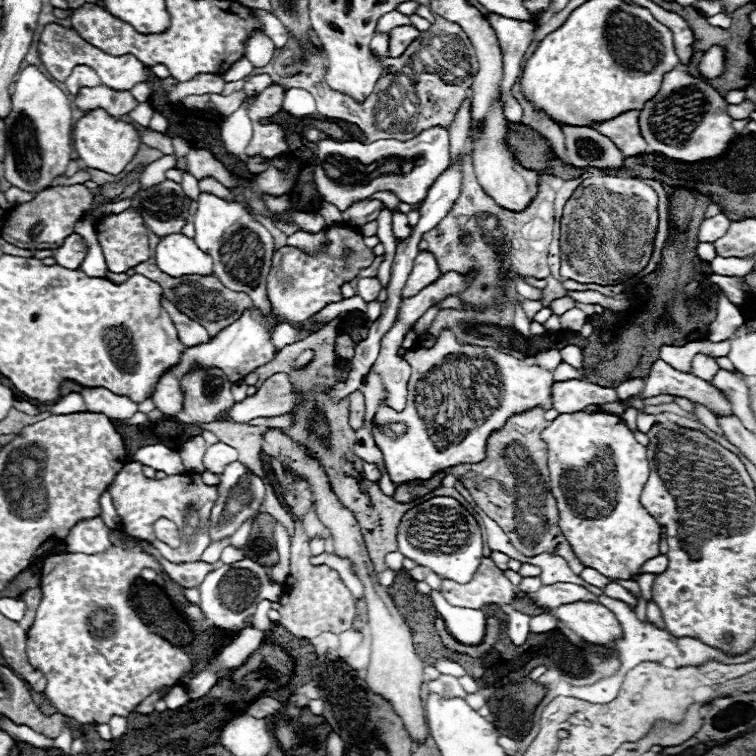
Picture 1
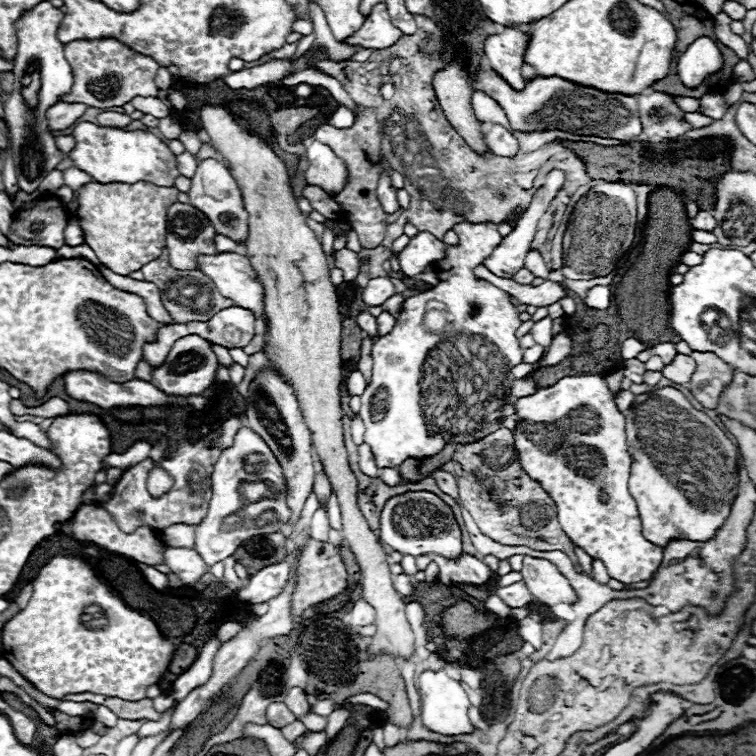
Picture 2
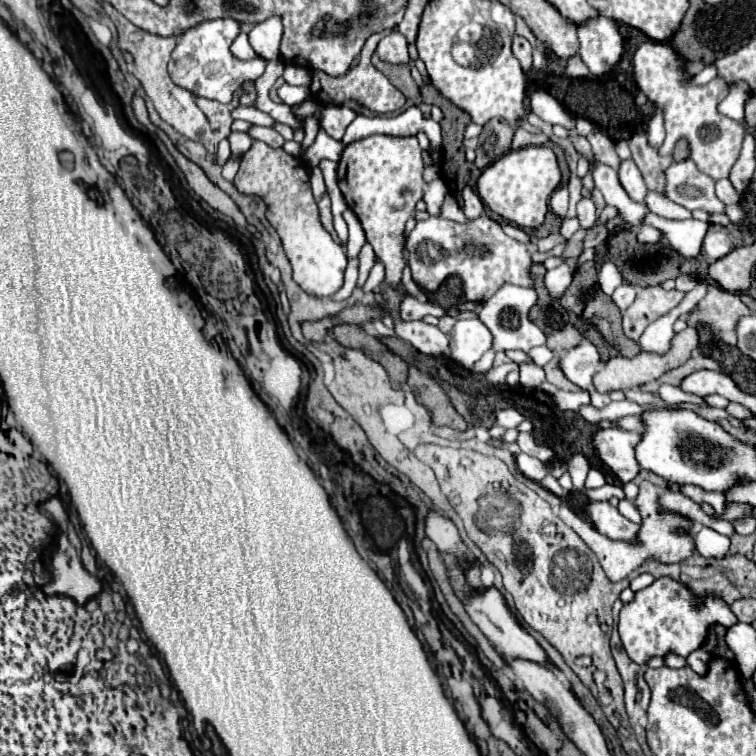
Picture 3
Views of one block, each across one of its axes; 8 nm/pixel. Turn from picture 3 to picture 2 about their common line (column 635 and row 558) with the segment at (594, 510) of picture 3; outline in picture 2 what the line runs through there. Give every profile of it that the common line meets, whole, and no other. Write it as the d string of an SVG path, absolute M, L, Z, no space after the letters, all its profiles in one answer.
M524 556L522 564L522 580L532 592L532 596L542 604L556 604L556 602L574 602L576 594L568 580L556 570L556 566L544 558Z

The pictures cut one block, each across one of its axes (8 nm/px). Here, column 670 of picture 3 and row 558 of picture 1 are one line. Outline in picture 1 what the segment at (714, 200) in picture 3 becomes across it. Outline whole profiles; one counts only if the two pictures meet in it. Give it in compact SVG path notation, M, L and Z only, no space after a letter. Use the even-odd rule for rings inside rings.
M128 462L114 478L110 484L110 496L114 502L114 508L122 520L124 530L134 536L148 540L152 546L160 550L160 554L166 560L172 560L176 564L182 562L198 562L202 552L210 546L210 516L212 516L212 506L216 504L218 492L216 488L210 488L202 482L200 474L176 474L176 476L166 476L162 480L146 478L140 470L140 462ZM158 518L168 518L172 520L182 536L182 544L174 550L168 548L164 542L160 542L154 536L154 522Z

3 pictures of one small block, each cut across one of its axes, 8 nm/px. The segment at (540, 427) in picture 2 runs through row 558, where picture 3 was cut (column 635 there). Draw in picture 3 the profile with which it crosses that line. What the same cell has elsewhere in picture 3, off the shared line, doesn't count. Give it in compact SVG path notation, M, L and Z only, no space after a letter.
M658 578L652 586L636 592L636 600L624 604L620 610L618 632L622 646L628 656L644 666L650 656L664 656L674 650L680 656L688 656L692 650L700 648L706 640L706 632L712 624L724 624L726 628L738 624L734 612L718 598L698 598L702 606L696 604L696 598L684 584L672 578Z

